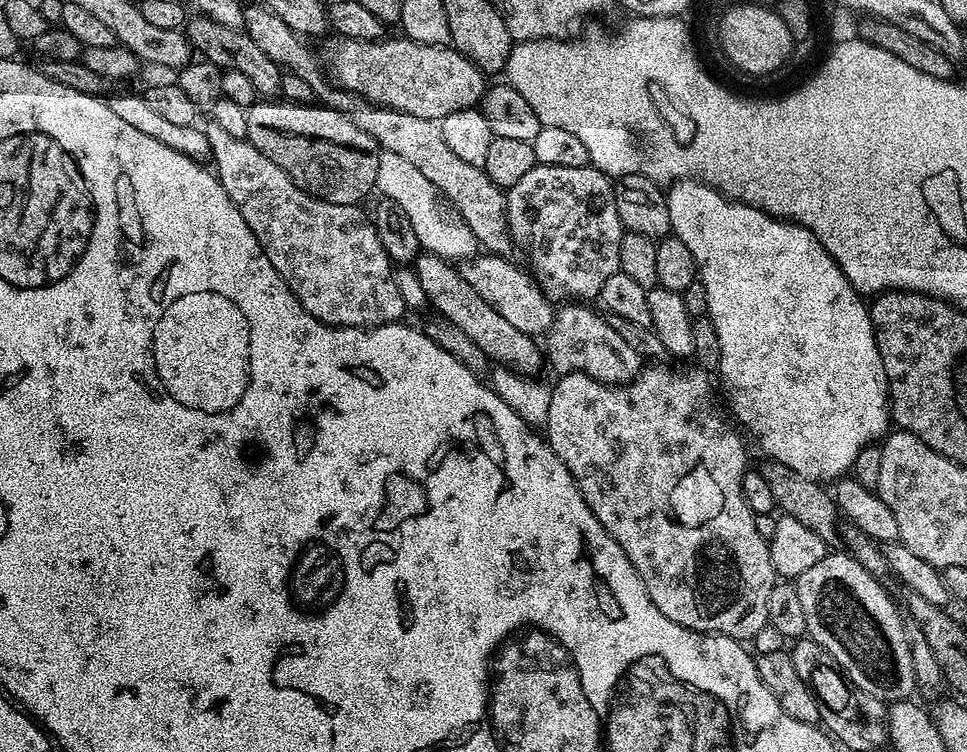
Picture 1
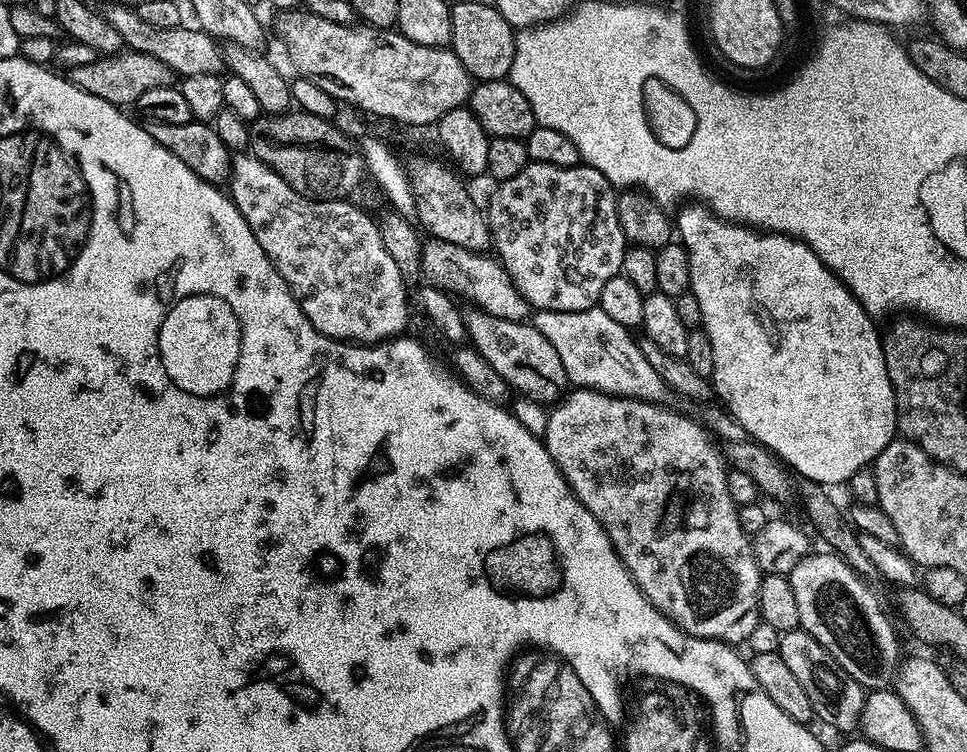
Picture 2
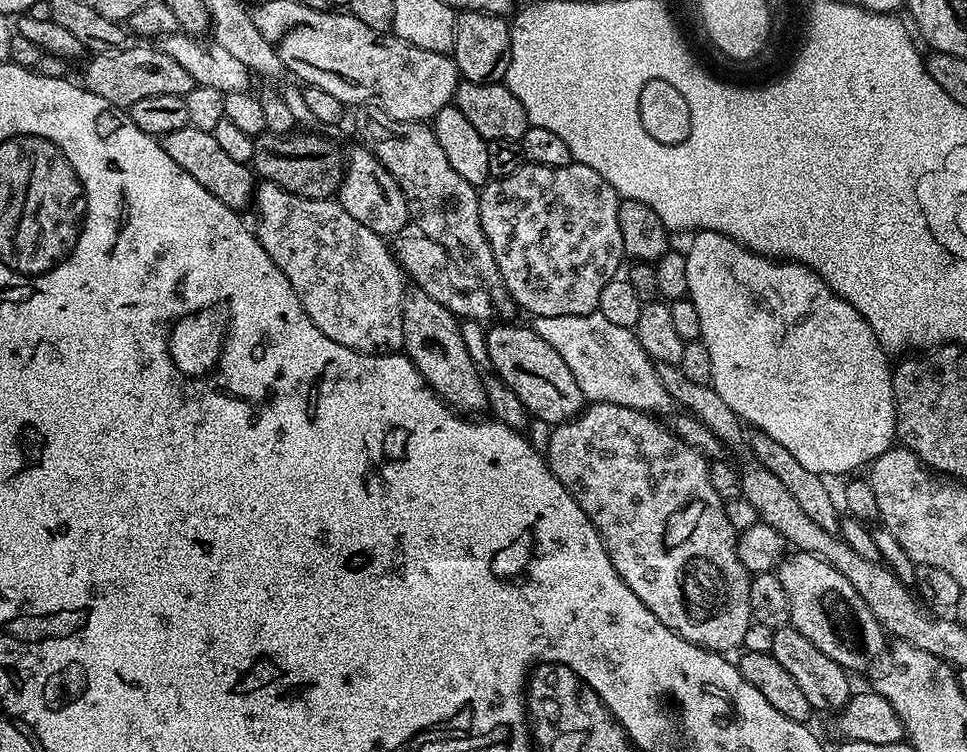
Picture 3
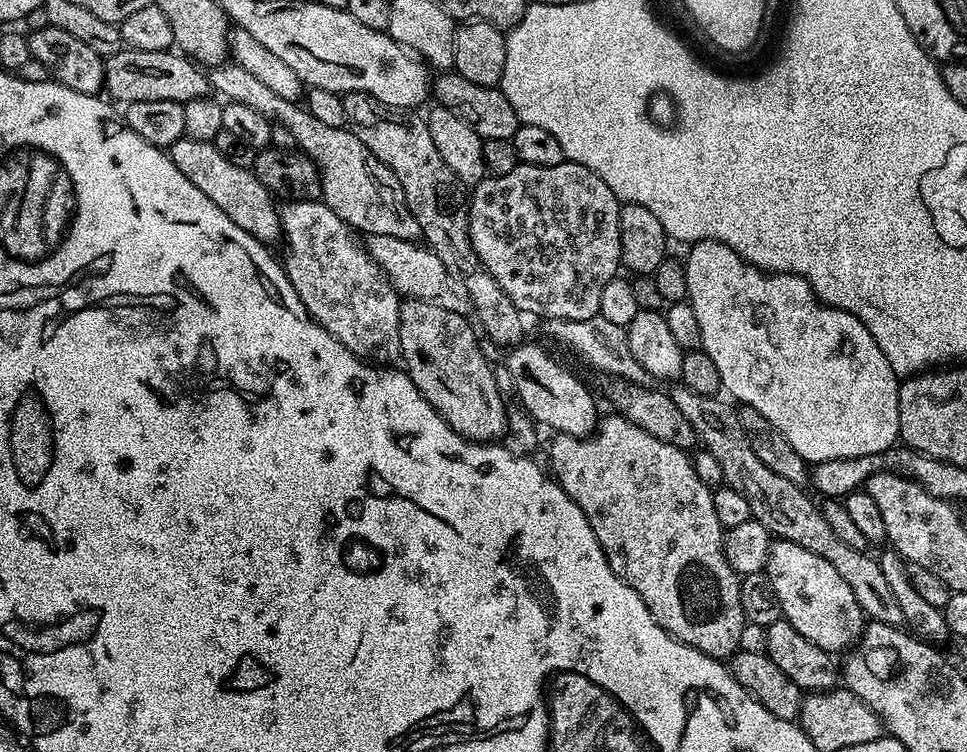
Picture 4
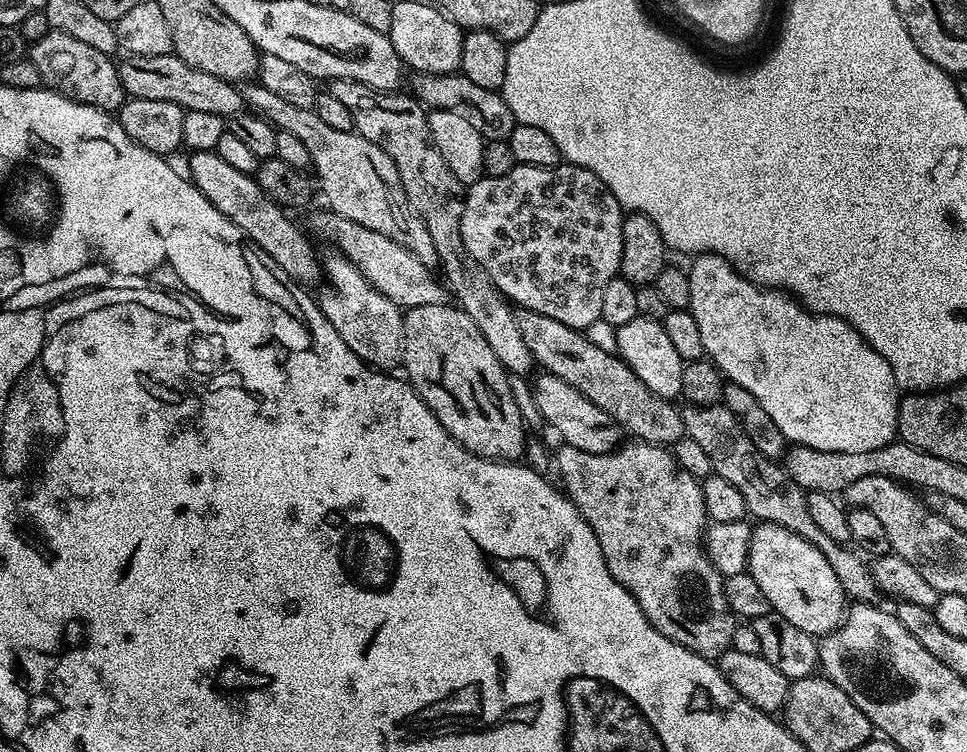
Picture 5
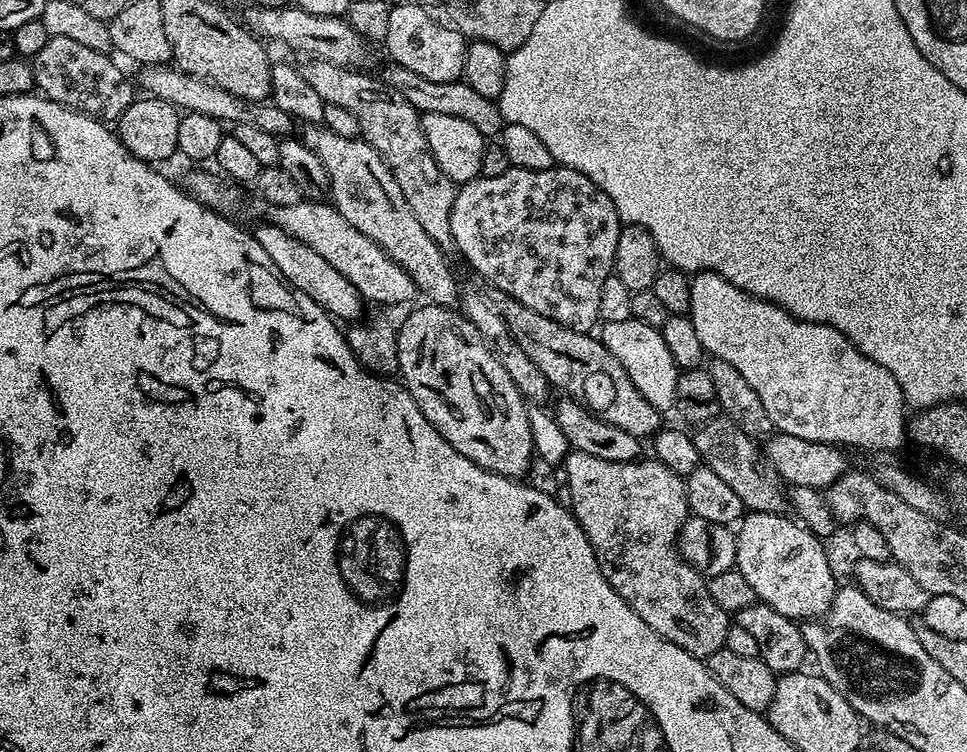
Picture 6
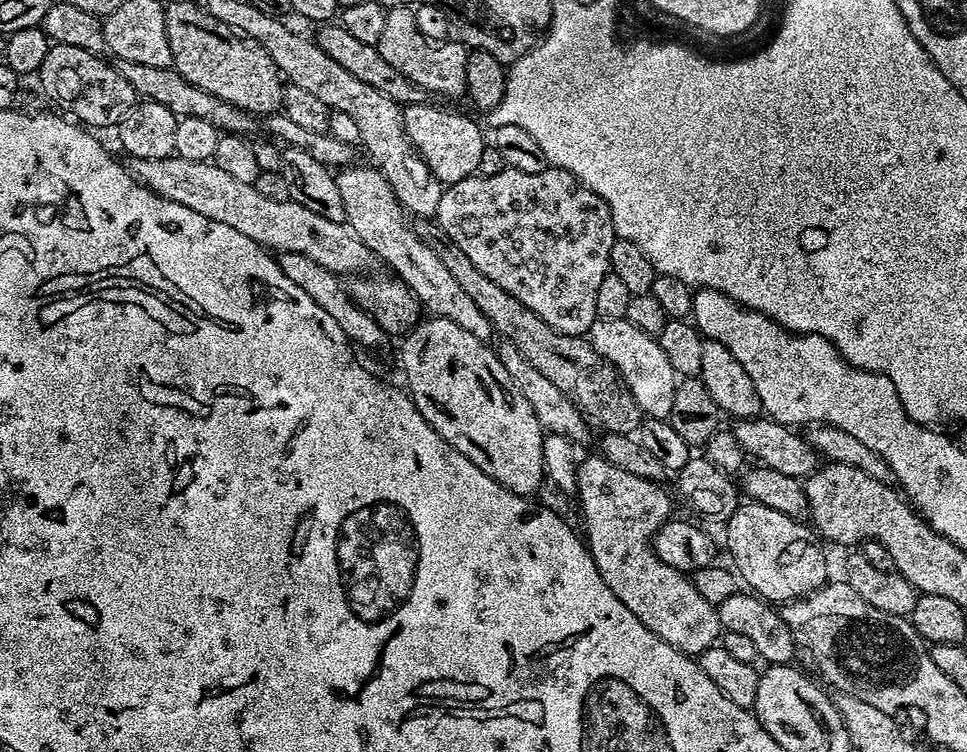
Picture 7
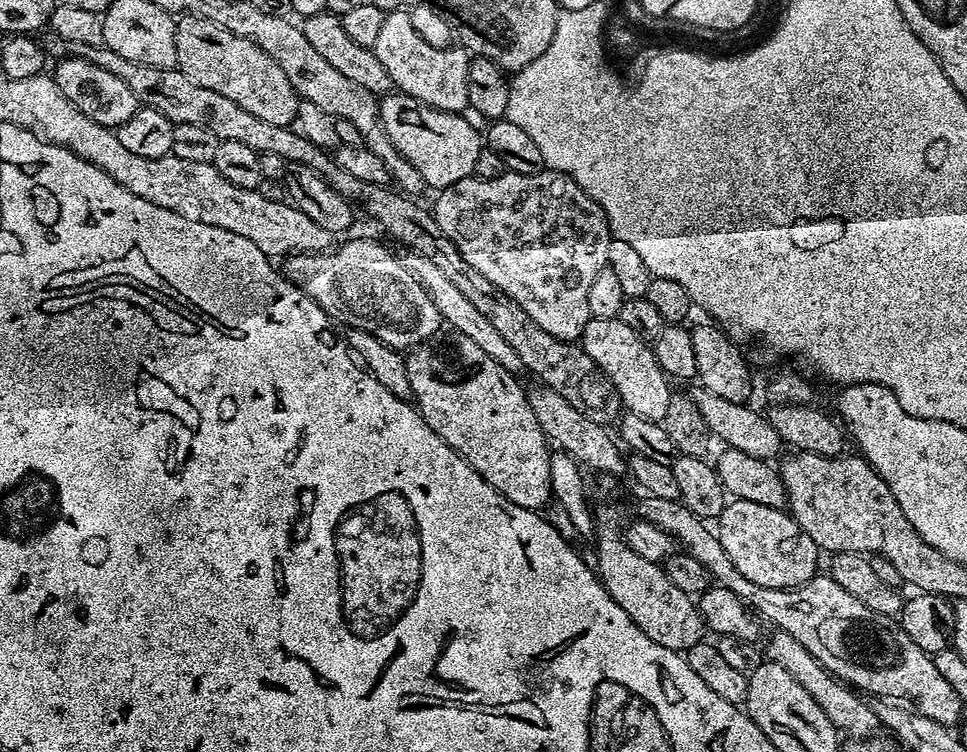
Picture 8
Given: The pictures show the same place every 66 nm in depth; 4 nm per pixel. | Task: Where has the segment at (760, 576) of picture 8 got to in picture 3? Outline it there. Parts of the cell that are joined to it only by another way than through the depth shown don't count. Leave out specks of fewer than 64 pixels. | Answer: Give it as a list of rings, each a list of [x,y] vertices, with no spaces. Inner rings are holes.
[[[799,550],[785,555],[778,565],[778,575],[790,598],[791,627],[797,628],[822,654],[834,658],[845,670],[868,668],[884,648],[884,627],[862,602],[862,594],[822,558]],[[793,555],[793,556],[792,556]]]

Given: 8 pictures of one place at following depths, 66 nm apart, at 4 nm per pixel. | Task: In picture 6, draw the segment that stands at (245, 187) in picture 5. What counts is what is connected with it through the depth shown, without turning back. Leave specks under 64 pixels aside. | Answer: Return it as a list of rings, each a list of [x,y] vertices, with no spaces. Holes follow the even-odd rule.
[[[264,222],[264,225],[253,229],[253,236],[266,254],[270,256],[270,260],[274,262],[283,277],[286,278],[288,284],[294,286],[298,290],[302,290],[304,294],[315,302],[321,309],[323,309],[330,316],[337,318],[339,321],[352,320],[348,322],[356,322],[362,314],[362,306],[364,306],[363,299],[357,288],[340,274],[334,266],[330,264],[322,255],[315,253],[310,246],[306,246],[304,242],[299,242],[292,235],[286,234],[284,230],[271,222]]]

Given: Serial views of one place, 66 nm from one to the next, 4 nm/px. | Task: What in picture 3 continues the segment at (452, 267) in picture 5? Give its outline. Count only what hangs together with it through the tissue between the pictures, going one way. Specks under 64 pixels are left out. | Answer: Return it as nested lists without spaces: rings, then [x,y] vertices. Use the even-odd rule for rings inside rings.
[[[364,106],[359,109],[356,116],[356,132],[361,136],[363,147],[378,157],[382,166],[396,177],[398,186],[408,203],[408,214],[413,225],[417,224],[419,235],[430,238],[438,242],[450,254],[450,258],[457,266],[468,272],[470,275],[484,281],[484,287],[487,288],[495,315],[500,318],[512,318],[510,316],[518,312],[517,306],[512,301],[512,296],[506,290],[504,279],[500,277],[498,262],[494,258],[494,250],[490,250],[490,242],[482,230],[480,221],[480,193],[477,185],[466,182],[454,166],[450,166],[446,153],[442,146],[438,146],[438,138],[432,133],[431,127],[427,123],[419,120],[395,120],[390,118],[381,108],[375,106]]]

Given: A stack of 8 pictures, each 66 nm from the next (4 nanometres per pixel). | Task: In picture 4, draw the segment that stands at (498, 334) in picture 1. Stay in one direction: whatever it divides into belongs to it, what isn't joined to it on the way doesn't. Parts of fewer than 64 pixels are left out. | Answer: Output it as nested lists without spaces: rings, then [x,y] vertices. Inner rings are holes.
[[[522,342],[515,345],[509,351],[511,352],[509,356],[505,357],[504,360],[510,374],[512,374],[515,395],[518,394],[520,396],[519,405],[532,417],[537,425],[542,424],[559,435],[576,437],[591,435],[595,431],[597,424],[599,424],[600,413],[598,414],[596,402],[587,386],[574,373],[550,356],[542,347],[528,343]]]

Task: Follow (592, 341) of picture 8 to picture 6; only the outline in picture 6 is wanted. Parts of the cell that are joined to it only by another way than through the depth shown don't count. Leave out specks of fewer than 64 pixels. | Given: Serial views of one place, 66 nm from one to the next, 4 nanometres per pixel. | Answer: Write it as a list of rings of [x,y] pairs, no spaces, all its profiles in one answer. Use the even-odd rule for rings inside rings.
[[[634,319],[626,322],[603,322],[598,328],[598,339],[614,358],[618,358],[631,382],[637,387],[638,394],[642,394],[647,402],[661,414],[667,413],[667,408],[676,408],[681,369],[677,368],[674,358],[670,358],[670,350],[666,347],[659,328],[646,326],[646,322]]]

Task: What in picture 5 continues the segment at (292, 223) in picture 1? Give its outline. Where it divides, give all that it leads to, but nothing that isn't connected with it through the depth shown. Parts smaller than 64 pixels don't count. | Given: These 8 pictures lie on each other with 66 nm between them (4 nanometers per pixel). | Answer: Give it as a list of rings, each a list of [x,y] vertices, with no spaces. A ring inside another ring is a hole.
[[[331,254],[322,260],[322,276],[328,285],[318,295],[322,314],[338,330],[338,338],[358,354],[358,358],[369,368],[391,373],[403,362],[403,315],[402,309],[386,294],[374,290],[370,282],[345,256]]]

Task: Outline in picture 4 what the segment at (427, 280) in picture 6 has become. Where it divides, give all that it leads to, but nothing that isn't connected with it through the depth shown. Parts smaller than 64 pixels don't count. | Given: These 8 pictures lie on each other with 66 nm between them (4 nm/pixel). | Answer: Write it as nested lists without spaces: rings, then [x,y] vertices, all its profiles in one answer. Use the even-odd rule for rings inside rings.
[[[234,62],[215,65],[207,73],[211,91],[225,101],[243,102],[246,106],[258,110],[267,120],[281,124],[294,134],[296,148],[308,156],[322,173],[320,195],[322,203],[330,206],[342,222],[346,222],[357,233],[373,236],[390,234],[390,238],[419,241],[420,227],[410,214],[402,186],[398,178],[364,143],[347,127],[326,126],[295,100],[278,98],[274,90],[269,90],[254,74],[242,70]]]

